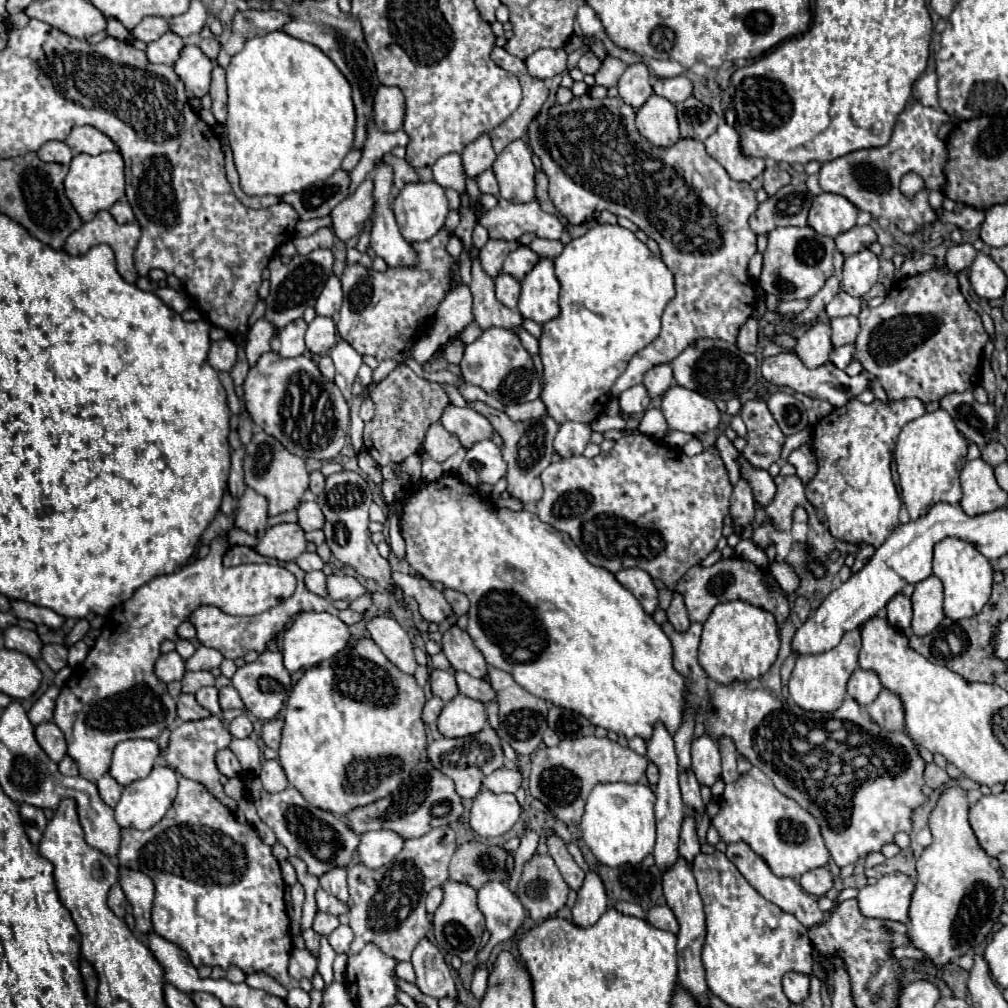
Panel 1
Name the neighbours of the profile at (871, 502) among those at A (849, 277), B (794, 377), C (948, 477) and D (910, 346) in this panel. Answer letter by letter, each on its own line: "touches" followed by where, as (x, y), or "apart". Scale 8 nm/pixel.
A: apart
B: touches (846, 403)
C: touches (902, 428)
D: touches (909, 397)

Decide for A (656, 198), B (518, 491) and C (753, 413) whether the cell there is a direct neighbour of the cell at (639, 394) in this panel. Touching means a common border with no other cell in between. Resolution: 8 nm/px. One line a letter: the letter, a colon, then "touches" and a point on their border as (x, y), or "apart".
A: touches (628, 388)
B: apart
C: apart

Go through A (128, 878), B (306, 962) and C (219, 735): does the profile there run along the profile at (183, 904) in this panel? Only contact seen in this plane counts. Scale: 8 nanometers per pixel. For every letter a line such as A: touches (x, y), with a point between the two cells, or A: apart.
A: touches (154, 890)
B: touches (287, 967)
C: touches (208, 790)

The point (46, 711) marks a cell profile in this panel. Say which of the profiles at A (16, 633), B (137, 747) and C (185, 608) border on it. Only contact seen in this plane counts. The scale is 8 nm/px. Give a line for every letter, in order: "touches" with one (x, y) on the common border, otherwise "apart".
A: apart
B: apart
C: touches (55, 704)

